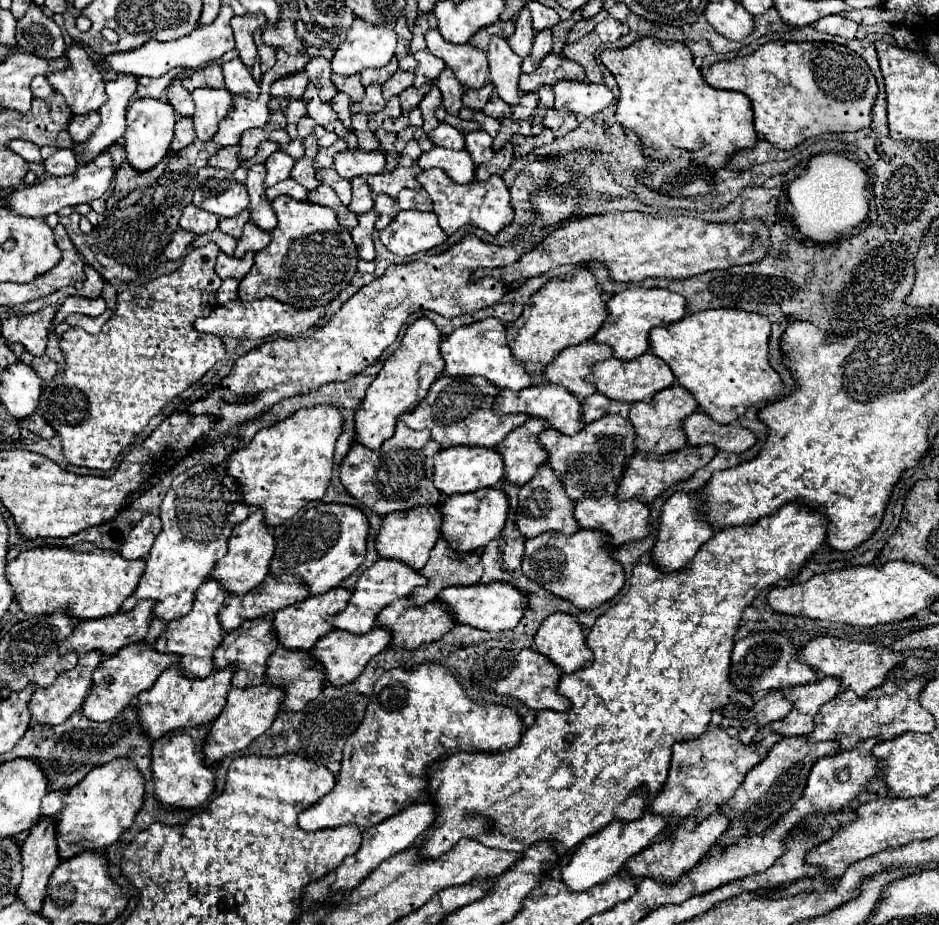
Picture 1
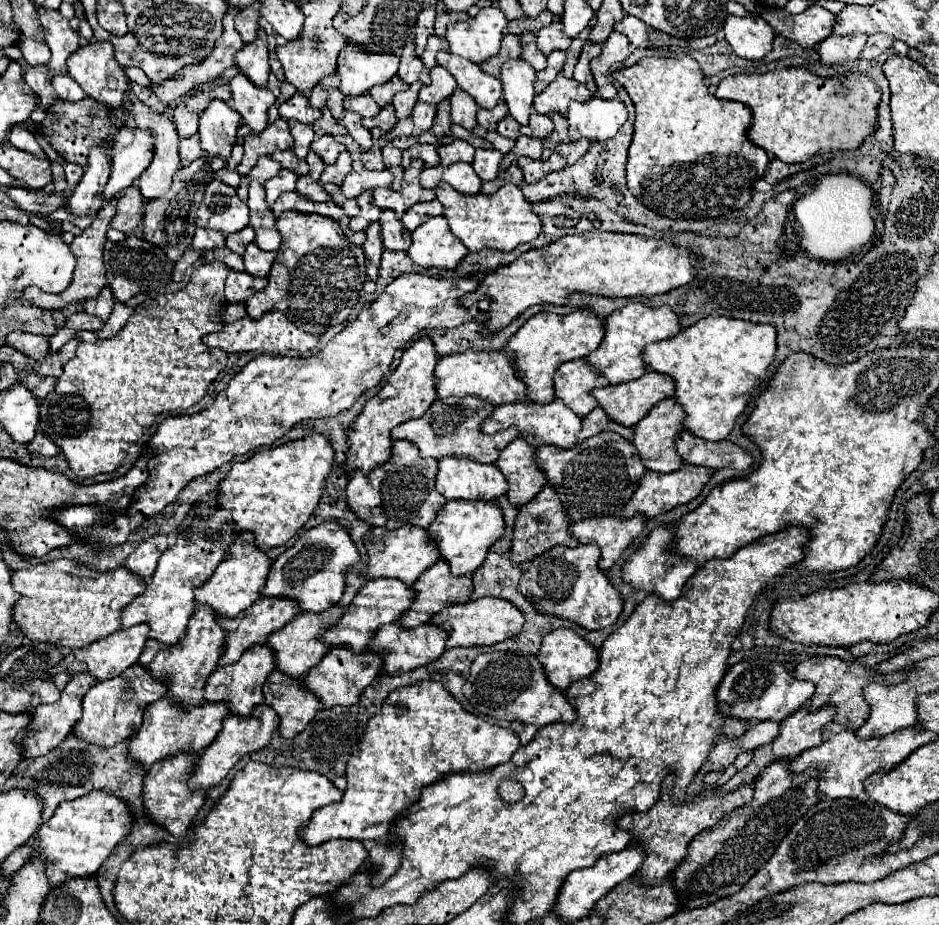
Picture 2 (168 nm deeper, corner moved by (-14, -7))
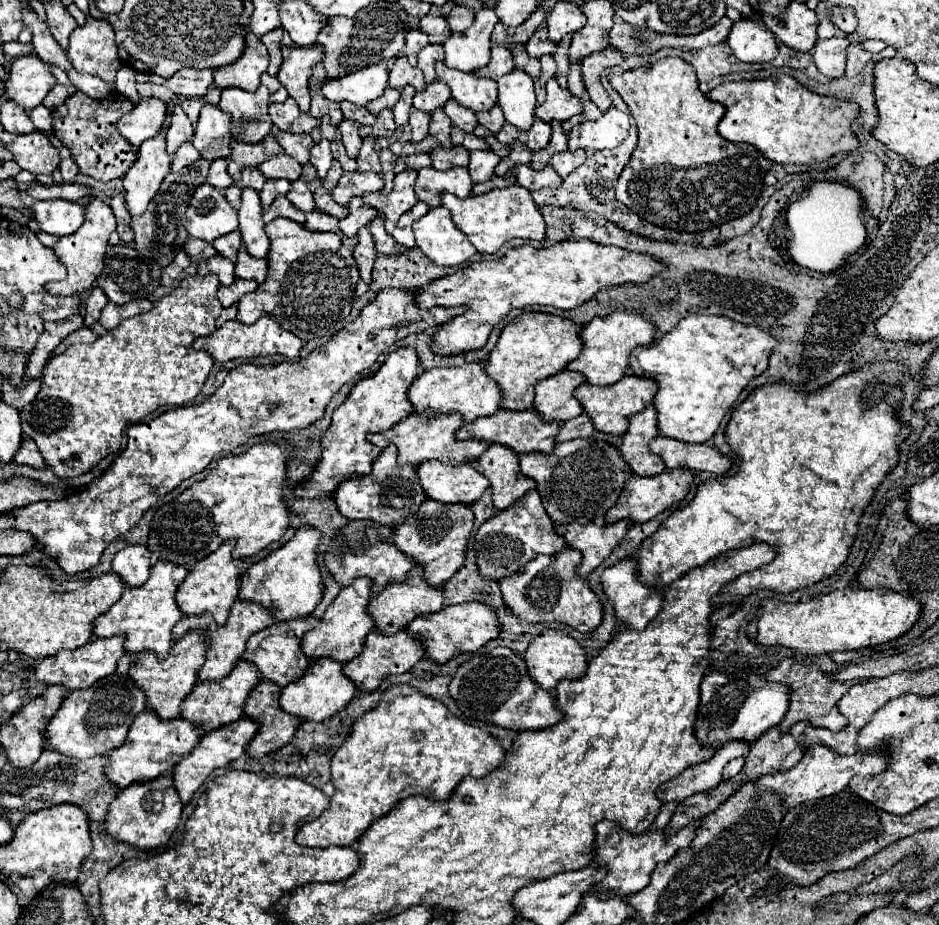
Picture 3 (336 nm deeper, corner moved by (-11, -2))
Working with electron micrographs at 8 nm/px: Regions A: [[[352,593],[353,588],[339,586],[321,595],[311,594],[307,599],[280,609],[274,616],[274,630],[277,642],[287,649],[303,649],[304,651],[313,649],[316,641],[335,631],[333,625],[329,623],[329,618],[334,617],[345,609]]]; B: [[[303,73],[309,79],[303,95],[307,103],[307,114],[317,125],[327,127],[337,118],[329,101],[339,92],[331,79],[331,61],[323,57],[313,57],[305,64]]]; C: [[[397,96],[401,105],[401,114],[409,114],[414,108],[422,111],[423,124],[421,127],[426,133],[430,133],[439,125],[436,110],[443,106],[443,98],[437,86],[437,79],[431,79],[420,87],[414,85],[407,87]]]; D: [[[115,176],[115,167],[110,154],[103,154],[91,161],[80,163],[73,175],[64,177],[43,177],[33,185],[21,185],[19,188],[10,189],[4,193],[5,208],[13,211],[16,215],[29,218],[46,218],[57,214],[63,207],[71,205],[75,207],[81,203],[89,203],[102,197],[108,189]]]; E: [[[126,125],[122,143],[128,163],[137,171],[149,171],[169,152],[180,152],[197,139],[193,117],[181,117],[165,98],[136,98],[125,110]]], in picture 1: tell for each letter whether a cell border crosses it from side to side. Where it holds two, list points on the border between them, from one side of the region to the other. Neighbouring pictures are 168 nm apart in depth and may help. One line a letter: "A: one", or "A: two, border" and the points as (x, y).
A: one
B: two, border (309, 84), (316, 89), (321, 100), (328, 102)
C: two, border (436, 85), (434, 84), (425, 93), (417, 104), (418, 107)
D: one
E: two, border (179, 116), (175, 122), (169, 151)

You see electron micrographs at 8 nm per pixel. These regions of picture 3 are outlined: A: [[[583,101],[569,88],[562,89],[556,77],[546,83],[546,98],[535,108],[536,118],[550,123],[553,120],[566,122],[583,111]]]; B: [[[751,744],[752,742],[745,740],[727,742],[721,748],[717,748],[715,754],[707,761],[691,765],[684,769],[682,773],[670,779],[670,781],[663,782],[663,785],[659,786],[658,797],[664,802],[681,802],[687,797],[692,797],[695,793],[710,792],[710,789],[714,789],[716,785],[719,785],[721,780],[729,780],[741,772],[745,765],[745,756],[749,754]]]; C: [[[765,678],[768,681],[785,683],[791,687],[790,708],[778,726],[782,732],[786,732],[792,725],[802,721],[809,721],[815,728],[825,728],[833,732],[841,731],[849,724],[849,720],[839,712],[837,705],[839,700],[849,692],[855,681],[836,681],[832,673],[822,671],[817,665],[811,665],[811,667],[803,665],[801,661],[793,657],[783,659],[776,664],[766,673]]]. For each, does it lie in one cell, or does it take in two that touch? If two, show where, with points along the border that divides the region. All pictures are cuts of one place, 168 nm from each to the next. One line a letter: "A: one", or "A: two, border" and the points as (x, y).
A: one
B: two, border (744, 758), (736, 756), (723, 769), (723, 779)
C: one

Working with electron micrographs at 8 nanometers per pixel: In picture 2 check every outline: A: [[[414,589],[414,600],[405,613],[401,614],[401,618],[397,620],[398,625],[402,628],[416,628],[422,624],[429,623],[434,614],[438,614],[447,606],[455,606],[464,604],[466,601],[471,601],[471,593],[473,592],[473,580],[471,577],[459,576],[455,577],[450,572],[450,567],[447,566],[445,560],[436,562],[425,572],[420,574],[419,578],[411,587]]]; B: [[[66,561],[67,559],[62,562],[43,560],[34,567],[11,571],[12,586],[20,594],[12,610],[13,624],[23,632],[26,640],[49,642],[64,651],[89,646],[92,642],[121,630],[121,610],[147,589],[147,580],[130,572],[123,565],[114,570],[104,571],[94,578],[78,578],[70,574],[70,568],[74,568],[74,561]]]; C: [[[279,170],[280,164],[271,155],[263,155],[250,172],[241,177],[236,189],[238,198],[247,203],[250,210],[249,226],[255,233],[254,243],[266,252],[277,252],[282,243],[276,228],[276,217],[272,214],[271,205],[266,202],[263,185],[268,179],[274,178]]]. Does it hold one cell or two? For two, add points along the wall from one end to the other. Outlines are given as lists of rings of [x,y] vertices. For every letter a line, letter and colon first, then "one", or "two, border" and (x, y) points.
A: one
B: one
C: two, border (262, 185), (257, 180), (252, 180), (247, 185), (247, 202)

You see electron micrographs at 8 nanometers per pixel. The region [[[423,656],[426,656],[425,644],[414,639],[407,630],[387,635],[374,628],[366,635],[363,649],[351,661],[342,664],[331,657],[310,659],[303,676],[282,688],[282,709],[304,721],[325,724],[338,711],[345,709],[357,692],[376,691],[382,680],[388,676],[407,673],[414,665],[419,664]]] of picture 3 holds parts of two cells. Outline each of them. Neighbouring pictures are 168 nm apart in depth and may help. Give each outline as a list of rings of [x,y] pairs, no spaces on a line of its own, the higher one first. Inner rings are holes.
[[[374,628],[366,635],[363,649],[357,657],[343,663],[343,673],[355,682],[358,692],[372,692],[380,687],[382,680],[388,676],[407,673],[414,665],[426,656],[425,644],[407,633],[407,630],[399,631],[394,635],[383,634],[378,628]]]
[[[331,657],[310,659],[307,669],[299,680],[293,681],[282,688],[282,709],[300,717],[304,721],[327,723],[338,711],[345,709],[358,692],[355,682],[343,673],[341,661]]]

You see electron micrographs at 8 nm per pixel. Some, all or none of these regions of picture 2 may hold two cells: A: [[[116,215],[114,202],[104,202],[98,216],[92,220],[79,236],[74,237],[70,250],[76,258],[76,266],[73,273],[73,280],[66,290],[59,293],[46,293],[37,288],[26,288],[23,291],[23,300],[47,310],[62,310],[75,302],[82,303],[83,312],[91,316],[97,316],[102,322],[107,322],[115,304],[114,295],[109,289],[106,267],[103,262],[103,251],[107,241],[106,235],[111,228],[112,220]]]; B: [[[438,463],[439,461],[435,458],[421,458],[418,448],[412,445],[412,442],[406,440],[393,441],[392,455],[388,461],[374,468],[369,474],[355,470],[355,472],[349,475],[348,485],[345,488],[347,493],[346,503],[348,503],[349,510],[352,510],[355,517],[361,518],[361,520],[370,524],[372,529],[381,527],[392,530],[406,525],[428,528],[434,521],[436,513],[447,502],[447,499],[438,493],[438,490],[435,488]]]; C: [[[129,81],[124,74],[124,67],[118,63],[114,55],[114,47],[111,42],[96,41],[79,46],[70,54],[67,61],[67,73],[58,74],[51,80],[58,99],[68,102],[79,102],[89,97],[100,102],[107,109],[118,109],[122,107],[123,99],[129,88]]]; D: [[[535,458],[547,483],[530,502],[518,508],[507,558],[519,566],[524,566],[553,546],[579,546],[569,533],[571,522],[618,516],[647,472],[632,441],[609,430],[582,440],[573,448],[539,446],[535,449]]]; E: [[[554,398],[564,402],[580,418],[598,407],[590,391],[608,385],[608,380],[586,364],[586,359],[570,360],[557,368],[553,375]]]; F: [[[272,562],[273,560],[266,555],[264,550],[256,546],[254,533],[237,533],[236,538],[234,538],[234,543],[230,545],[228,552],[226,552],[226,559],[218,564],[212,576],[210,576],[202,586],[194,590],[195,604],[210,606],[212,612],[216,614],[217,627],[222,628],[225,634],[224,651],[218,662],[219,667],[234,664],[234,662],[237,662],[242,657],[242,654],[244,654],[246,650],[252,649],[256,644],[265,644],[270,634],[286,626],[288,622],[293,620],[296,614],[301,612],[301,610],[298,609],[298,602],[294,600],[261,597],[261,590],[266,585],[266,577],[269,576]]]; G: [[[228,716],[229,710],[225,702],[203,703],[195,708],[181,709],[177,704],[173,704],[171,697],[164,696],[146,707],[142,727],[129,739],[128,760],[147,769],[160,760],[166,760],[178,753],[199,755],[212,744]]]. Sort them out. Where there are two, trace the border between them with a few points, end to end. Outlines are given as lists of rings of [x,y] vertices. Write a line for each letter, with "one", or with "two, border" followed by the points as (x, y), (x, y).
A: two, border (108, 287), (104, 287), (95, 297), (86, 299), (82, 303)
B: one
C: two, border (66, 73), (78, 84), (87, 96)
D: two, border (547, 483), (553, 488), (567, 517), (571, 521)
E: one
F: two, border (261, 597), (233, 617), (217, 617)
G: one

